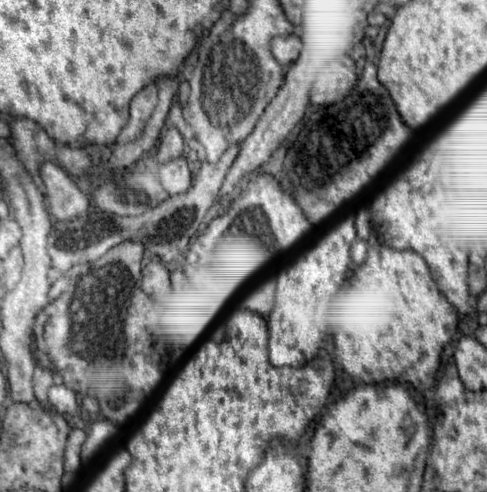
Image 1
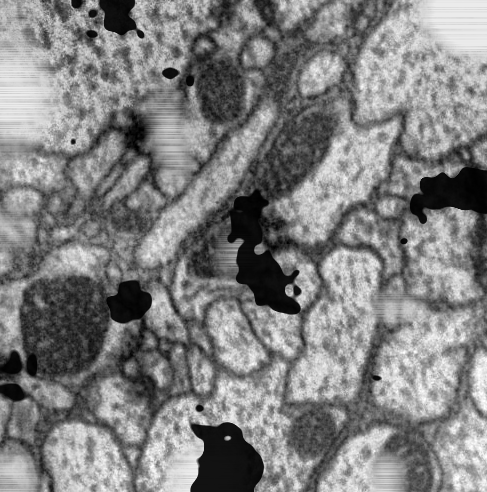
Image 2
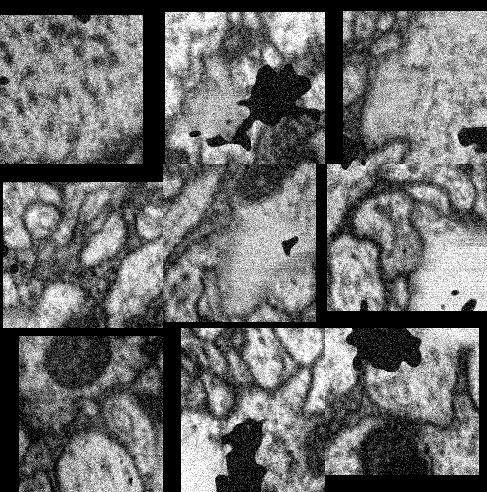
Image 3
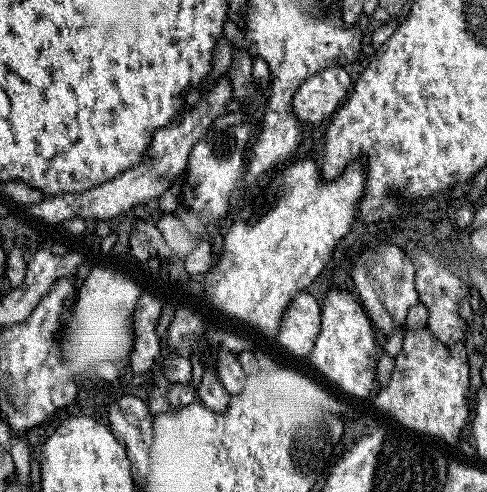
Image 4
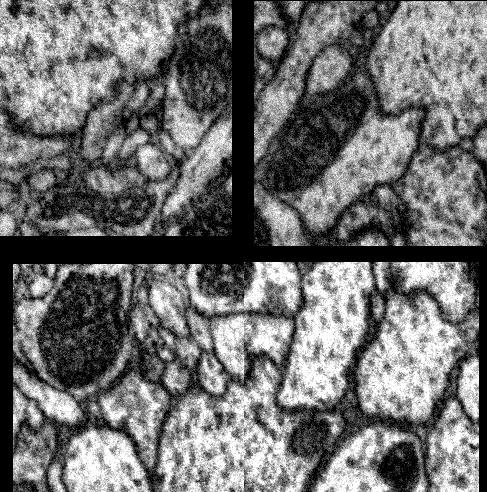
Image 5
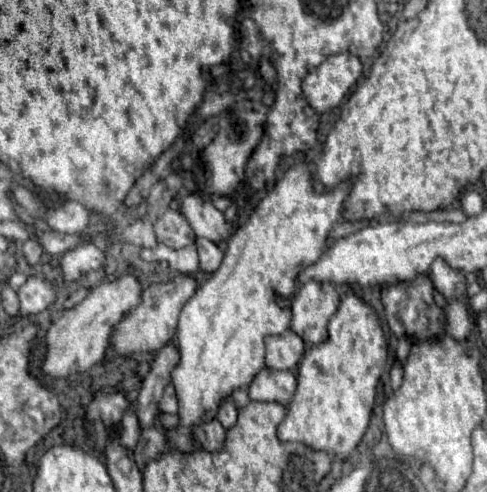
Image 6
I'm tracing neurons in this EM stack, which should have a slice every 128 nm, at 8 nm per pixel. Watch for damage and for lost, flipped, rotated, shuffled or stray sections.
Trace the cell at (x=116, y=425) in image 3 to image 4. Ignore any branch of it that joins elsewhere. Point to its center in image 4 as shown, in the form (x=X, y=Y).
(x=131, y=420)

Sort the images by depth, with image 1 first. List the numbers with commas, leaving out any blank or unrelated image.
1, 5, 2, 3, 4, 6

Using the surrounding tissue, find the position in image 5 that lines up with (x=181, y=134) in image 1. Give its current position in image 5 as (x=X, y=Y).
(x=154, y=110)

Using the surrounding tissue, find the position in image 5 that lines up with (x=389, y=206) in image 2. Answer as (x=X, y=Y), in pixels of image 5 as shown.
(x=399, y=207)

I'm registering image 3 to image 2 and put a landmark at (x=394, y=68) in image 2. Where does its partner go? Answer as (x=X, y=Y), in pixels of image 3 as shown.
(x=412, y=78)

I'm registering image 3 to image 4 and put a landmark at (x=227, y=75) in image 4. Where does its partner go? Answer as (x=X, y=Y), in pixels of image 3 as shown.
(x=239, y=69)

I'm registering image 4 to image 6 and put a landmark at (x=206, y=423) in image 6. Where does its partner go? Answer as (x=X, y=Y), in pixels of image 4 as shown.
(x=218, y=401)

